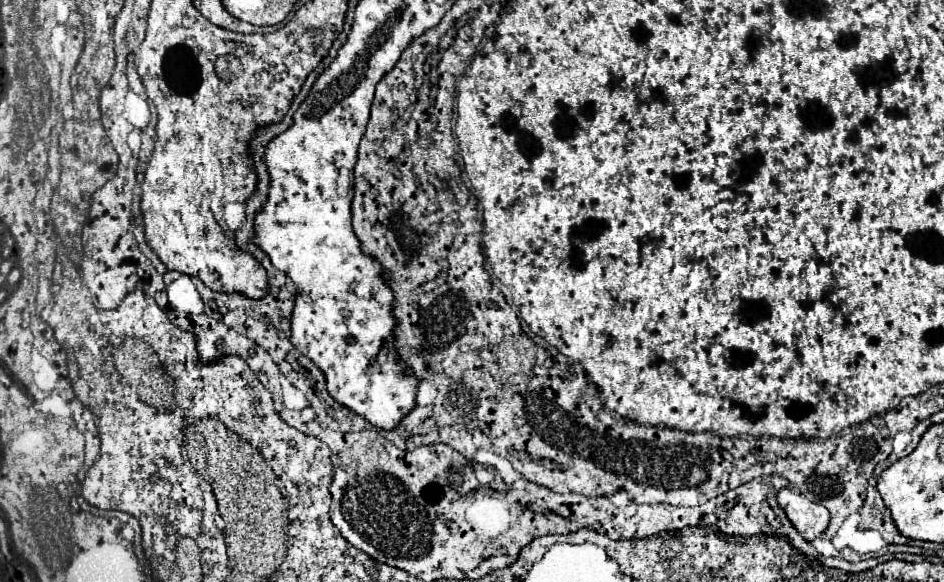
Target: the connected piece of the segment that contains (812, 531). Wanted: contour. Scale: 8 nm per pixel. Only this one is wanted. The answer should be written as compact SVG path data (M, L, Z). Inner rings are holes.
M787 488L777 492L777 502L785 510L791 524L797 528L797 532L805 540L811 542L827 530L829 510L825 506L815 504L815 502L807 500L805 496L801 496L799 492L793 492L793 490L787 490Z

